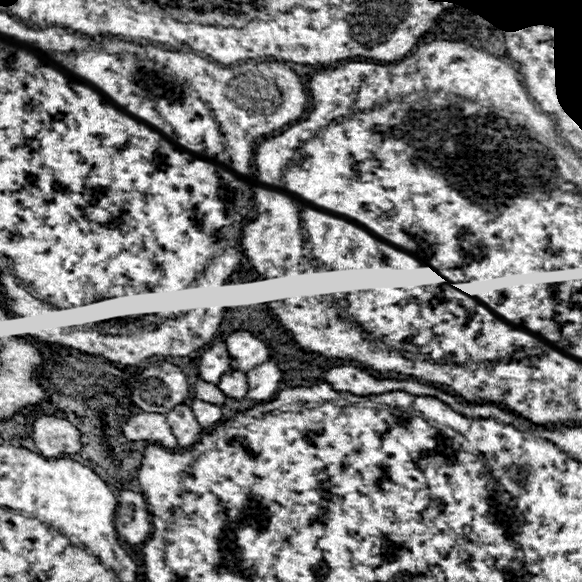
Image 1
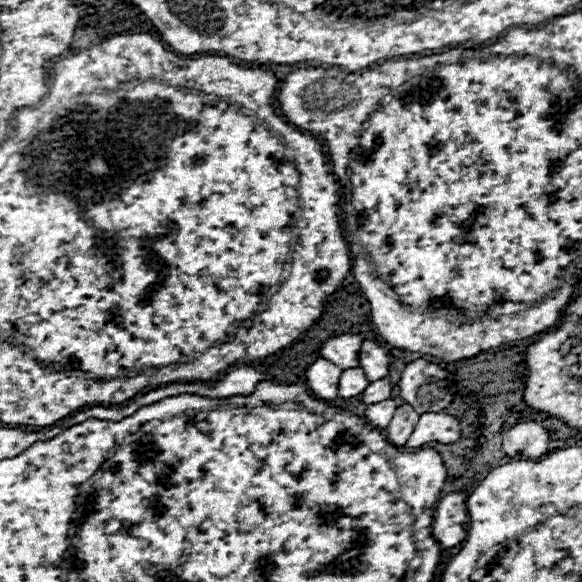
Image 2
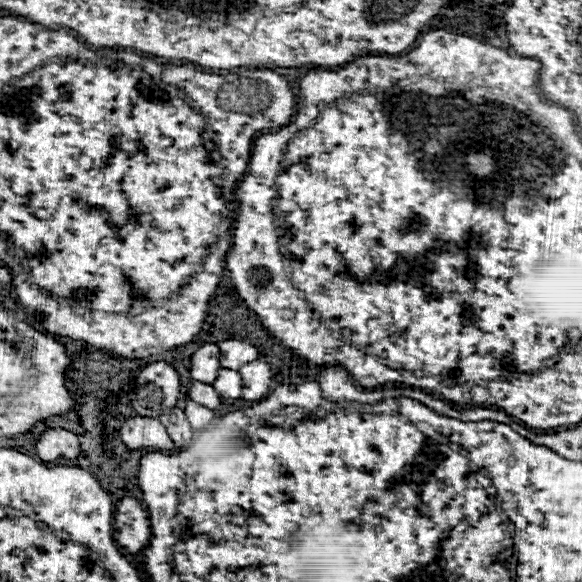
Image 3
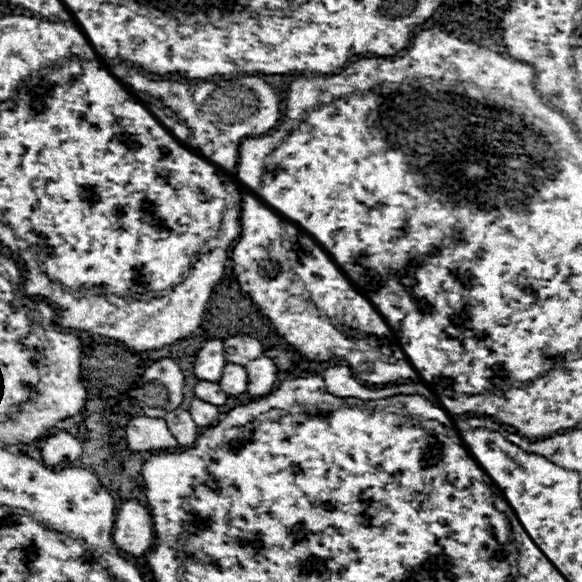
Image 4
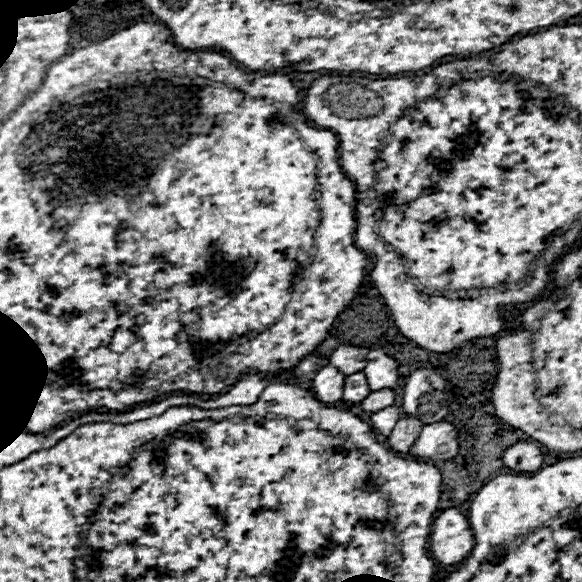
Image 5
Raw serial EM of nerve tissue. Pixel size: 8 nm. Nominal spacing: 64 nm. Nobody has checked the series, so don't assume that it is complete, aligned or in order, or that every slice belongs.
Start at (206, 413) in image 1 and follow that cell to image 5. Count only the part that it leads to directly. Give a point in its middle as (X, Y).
(383, 421)

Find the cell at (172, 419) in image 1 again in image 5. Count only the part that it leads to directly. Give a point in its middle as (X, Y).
(404, 433)

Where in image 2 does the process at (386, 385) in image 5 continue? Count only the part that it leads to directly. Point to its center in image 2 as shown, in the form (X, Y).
(374, 361)

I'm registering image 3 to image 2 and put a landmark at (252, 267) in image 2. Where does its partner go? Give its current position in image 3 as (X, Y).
(329, 267)

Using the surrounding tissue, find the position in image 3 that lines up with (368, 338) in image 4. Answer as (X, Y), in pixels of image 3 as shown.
(360, 345)

